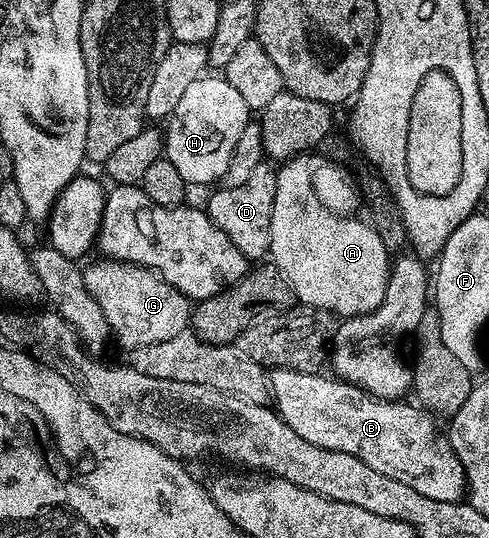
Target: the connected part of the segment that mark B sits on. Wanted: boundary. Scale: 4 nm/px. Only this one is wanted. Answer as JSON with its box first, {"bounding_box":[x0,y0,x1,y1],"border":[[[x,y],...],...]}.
{"bounding_box":[269,368,467,502],"border":[[[277,368],[270,373],[269,396],[273,407],[298,436],[322,448],[353,454],[367,466],[373,466],[377,474],[397,478],[397,482],[405,482],[417,494],[437,498],[437,502],[464,499],[467,475],[451,449],[450,440],[435,425],[432,413],[414,403],[381,400],[346,380],[323,375],[292,368]]]}

